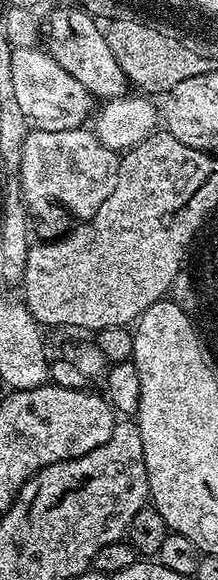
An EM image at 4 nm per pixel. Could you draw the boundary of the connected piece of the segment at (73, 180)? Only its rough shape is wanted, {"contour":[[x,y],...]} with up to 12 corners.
{"contour":[[33,129],[32,194],[87,220],[118,184],[121,155],[91,129]]}

